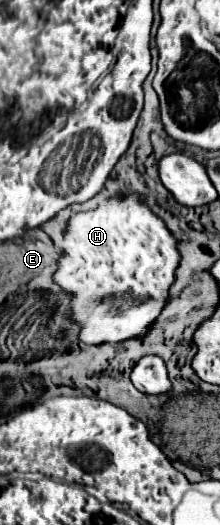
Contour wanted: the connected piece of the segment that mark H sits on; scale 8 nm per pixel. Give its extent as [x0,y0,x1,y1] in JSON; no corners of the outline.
[52,191,180,345]

